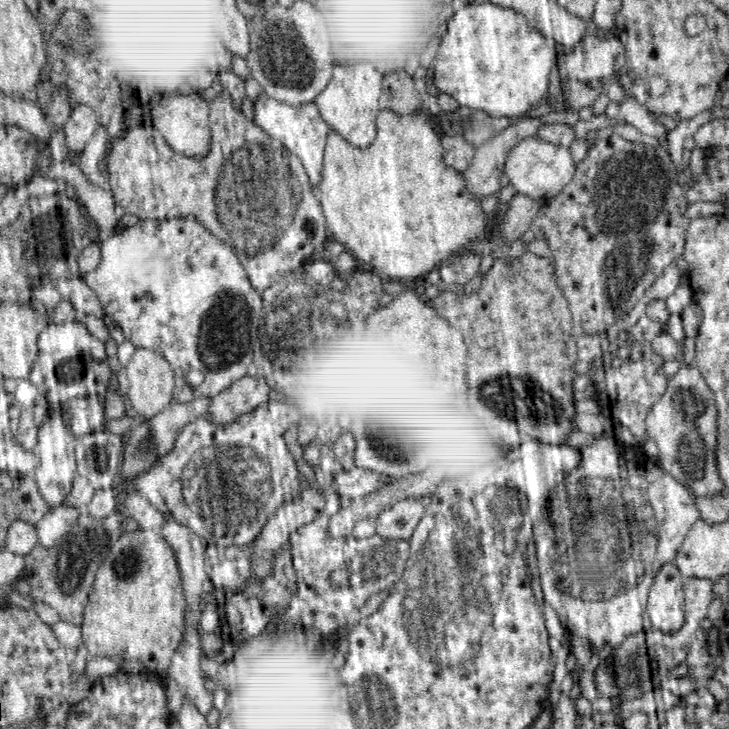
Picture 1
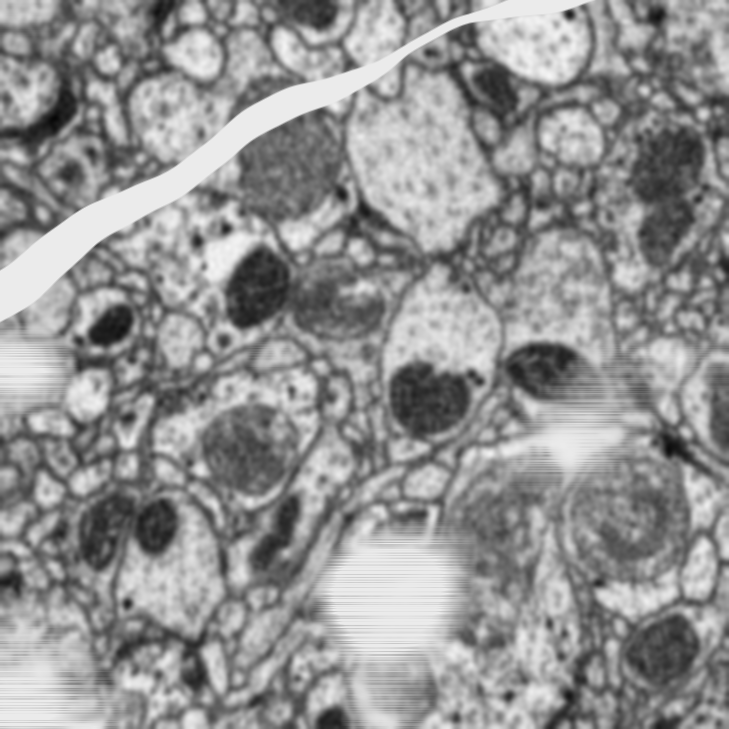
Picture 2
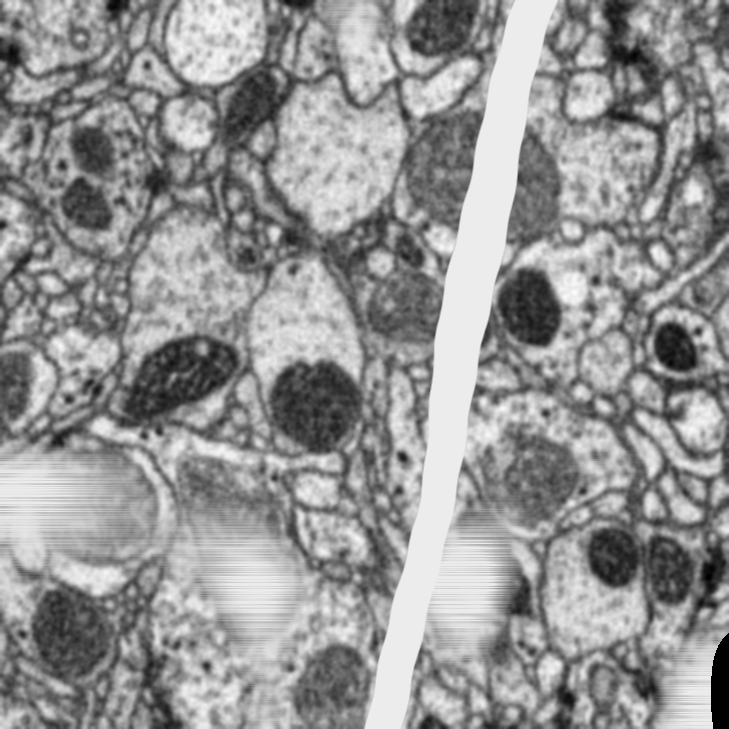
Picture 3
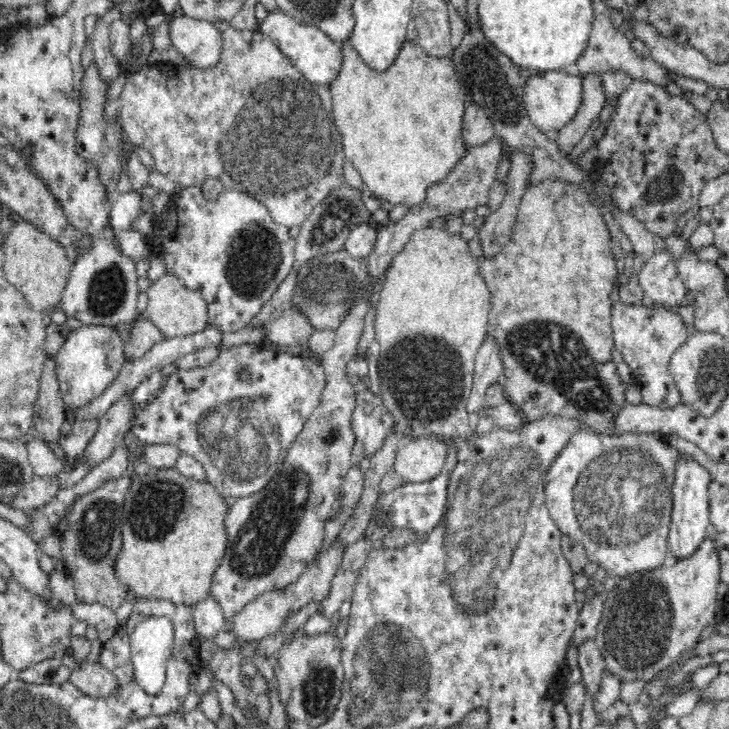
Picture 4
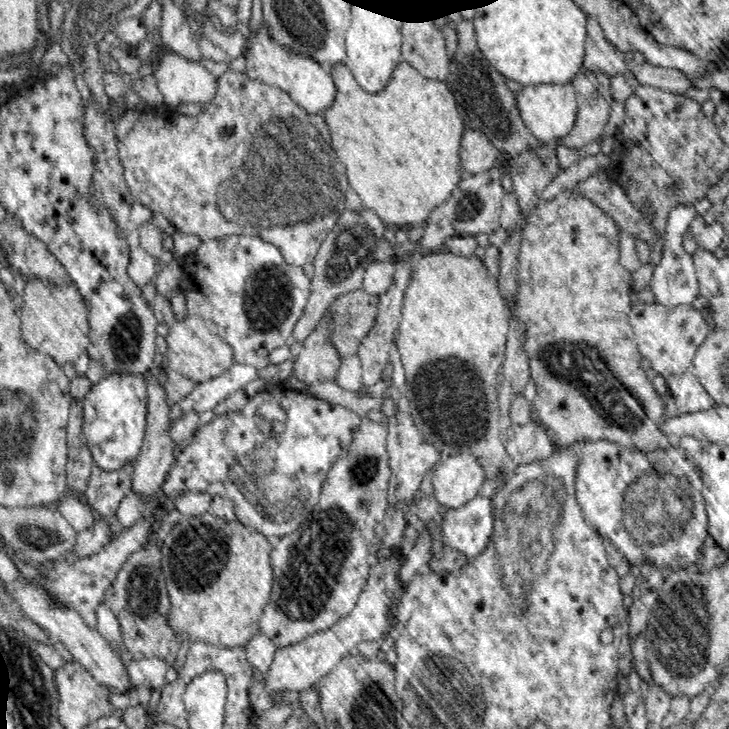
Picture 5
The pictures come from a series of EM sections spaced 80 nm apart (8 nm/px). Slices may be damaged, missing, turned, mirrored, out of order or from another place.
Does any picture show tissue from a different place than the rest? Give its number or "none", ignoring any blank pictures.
none

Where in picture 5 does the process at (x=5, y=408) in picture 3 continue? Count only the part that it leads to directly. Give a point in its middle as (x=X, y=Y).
(x=727, y=365)

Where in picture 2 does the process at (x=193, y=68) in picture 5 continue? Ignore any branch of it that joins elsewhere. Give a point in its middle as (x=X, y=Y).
(x=199, y=54)

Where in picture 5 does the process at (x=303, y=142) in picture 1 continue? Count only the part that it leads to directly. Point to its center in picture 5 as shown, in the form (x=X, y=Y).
(x=309, y=83)

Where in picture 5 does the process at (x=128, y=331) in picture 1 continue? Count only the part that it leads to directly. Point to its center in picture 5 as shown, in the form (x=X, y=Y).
(x=241, y=286)

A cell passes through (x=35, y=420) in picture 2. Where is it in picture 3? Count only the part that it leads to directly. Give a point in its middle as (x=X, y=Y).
(x=710, y=468)

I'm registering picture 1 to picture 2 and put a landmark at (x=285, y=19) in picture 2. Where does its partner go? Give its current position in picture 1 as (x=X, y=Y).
(x=265, y=76)

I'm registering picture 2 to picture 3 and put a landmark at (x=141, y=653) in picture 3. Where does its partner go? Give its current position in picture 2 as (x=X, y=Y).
(x=589, y=664)

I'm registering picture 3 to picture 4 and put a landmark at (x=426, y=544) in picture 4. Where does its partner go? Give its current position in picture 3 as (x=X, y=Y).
(x=305, y=567)

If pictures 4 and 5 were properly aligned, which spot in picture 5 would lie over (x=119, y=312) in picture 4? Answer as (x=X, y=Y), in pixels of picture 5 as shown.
(x=141, y=369)

